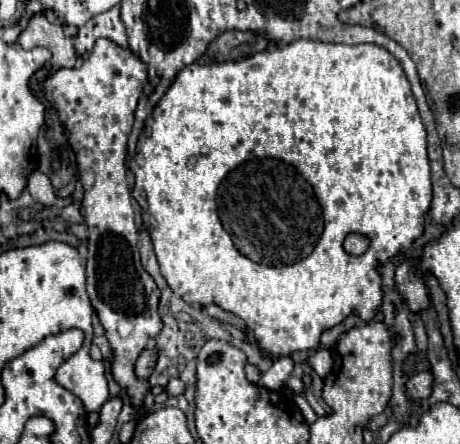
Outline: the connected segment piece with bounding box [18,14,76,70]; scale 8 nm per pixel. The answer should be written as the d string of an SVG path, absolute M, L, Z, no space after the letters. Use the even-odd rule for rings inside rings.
M42 14L32 16L28 28L20 34L18 44L24 50L32 50L36 46L44 46L52 52L52 70L72 68L76 64L76 52L72 40L64 34L62 26L50 24Z

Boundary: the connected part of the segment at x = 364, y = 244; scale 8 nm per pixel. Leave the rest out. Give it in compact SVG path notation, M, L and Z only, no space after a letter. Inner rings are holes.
M350 234L346 240L344 240L344 248L346 252L350 254L362 254L366 248L368 248L368 240L360 234Z

